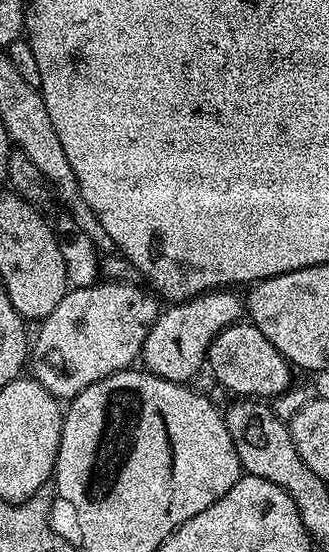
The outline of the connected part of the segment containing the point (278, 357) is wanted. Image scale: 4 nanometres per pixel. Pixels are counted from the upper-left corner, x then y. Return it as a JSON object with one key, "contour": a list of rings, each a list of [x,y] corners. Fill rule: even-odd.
{"contour":[[[250,322],[233,323],[221,330],[210,343],[207,364],[218,382],[241,398],[269,400],[285,393],[292,385],[290,363]]]}

